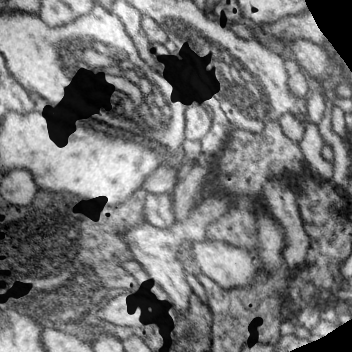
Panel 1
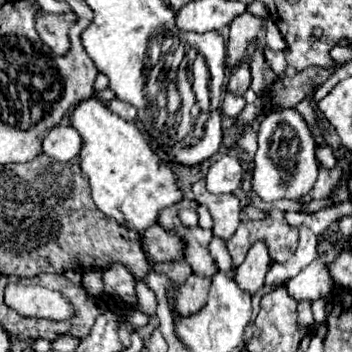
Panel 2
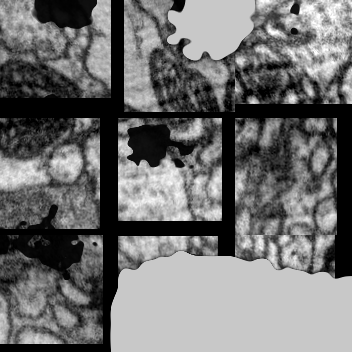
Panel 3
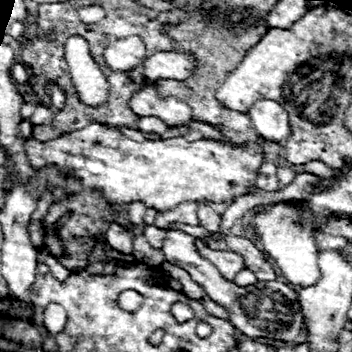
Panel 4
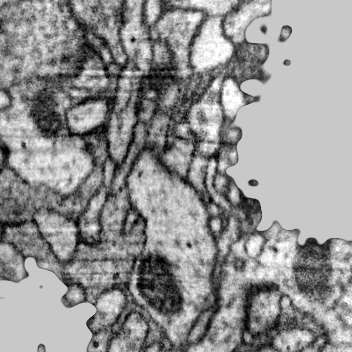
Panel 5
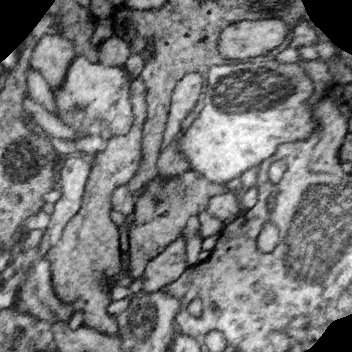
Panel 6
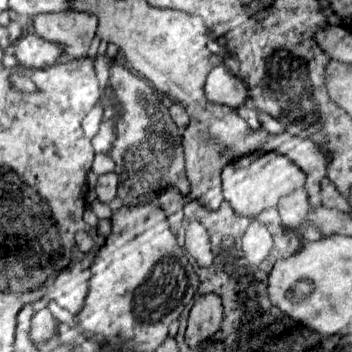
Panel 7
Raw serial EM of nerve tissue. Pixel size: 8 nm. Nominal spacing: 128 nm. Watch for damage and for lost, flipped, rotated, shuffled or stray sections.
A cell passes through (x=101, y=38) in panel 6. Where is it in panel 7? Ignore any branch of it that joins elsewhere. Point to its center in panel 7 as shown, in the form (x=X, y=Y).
(x=170, y=48)

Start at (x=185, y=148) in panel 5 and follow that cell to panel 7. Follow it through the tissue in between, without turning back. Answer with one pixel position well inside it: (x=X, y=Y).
(x=172, y=203)

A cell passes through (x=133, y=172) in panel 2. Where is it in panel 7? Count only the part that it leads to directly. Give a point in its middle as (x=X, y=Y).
(x=141, y=281)

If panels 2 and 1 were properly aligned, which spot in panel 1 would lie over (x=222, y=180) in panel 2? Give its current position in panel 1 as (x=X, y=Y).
(x=200, y=124)

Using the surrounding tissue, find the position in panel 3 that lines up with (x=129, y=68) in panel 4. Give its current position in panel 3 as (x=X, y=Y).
(x=86, y=311)

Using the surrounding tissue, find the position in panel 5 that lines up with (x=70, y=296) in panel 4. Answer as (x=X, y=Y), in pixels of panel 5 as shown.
(x=311, y=263)

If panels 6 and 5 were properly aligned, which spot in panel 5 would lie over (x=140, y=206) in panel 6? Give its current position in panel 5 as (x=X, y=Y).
(x=173, y=124)

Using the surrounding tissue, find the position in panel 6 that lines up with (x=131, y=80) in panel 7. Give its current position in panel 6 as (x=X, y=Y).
(x=136, y=260)

